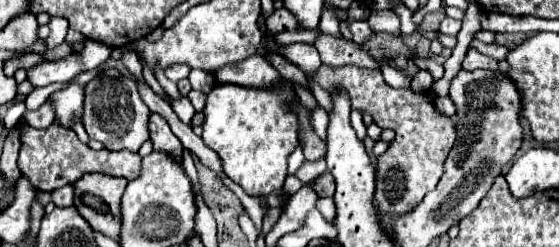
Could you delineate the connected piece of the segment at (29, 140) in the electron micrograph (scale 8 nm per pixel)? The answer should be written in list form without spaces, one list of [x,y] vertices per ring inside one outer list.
[[[27,124],[21,126],[19,132],[21,150],[19,150],[19,170],[21,174],[35,186],[35,190],[51,192],[61,186],[73,184],[87,172],[101,172],[109,176],[123,176],[127,180],[139,178],[141,172],[141,156],[129,150],[109,152],[109,150],[91,150],[81,144],[73,130],[63,130],[63,126],[51,124],[47,130],[35,130]]]

